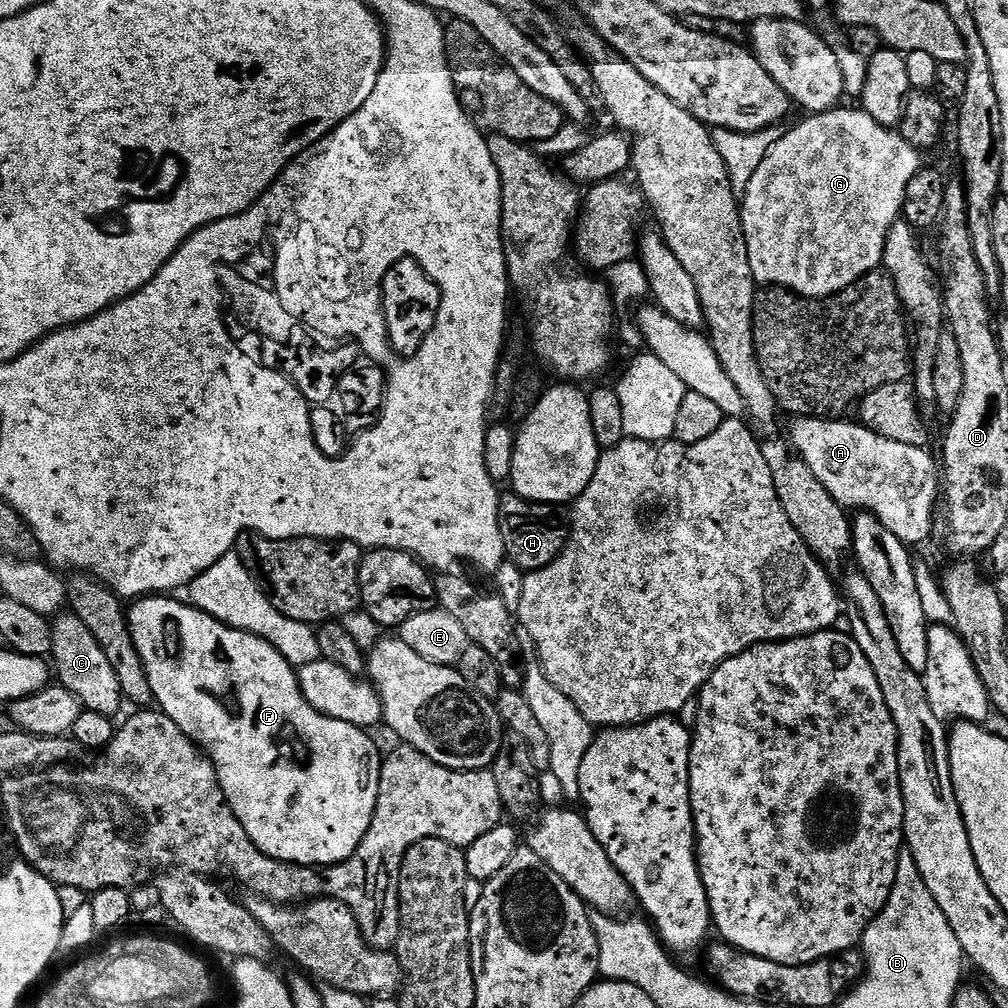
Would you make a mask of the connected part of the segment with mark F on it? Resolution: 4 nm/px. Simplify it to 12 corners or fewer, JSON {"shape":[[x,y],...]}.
{"shape":[[168,594],[128,629],[254,846],[358,850],[382,752],[270,642]]}

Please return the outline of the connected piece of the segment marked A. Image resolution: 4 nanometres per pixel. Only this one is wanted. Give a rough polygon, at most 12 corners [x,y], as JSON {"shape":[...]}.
{"shape":[[801,416],[790,443],[845,510],[915,546],[942,472],[927,447]]}

